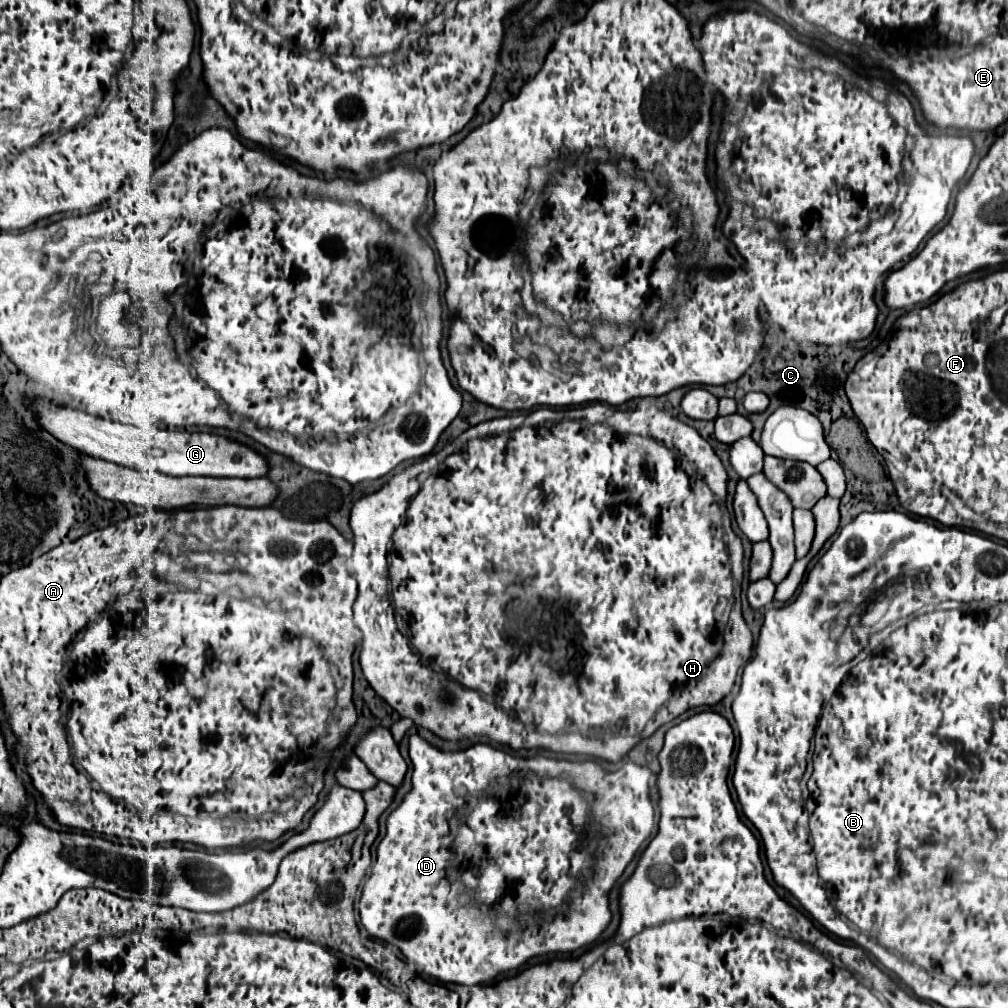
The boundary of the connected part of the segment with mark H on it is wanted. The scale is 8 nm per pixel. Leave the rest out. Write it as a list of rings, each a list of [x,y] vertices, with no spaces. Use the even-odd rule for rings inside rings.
[[[594,402],[586,408],[578,408],[578,412],[582,420],[570,418],[572,410],[540,408],[526,416],[504,416],[472,426],[460,438],[456,438],[452,454],[446,456],[446,448],[438,454],[430,454],[422,462],[398,472],[378,492],[360,498],[352,508],[350,526],[354,532],[354,556],[350,570],[358,582],[354,622],[364,634],[360,652],[360,666],[364,670],[364,676],[374,692],[382,700],[386,700],[402,718],[410,718],[416,726],[436,734],[446,742],[488,736],[494,742],[508,744],[516,752],[524,748],[542,748],[564,754],[586,754],[616,764],[632,746],[644,740],[640,738],[640,732],[646,728],[646,724],[648,734],[652,736],[660,726],[678,718],[692,706],[718,704],[724,696],[730,694],[740,666],[745,666],[754,655],[752,632],[742,616],[741,589],[739,585],[732,586],[732,577],[738,584],[743,578],[744,548],[740,538],[732,530],[731,515],[726,510],[728,474],[722,466],[722,460],[714,454],[712,446],[692,426],[670,416],[665,410],[621,411],[607,404]],[[556,506],[560,506],[560,522],[556,522]],[[556,534],[560,534],[560,550],[556,550]],[[568,734],[580,734],[584,742],[580,740],[580,744],[576,746],[574,736],[568,738]]]

